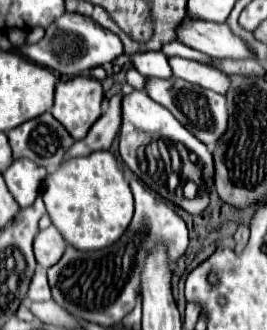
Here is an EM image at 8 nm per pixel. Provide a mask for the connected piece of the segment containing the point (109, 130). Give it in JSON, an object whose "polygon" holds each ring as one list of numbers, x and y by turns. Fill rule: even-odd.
{"polygon":[[124,91,110,97,110,105,106,113,92,125,92,129,84,139,76,141,70,147,68,157,80,157,80,155,90,155,92,151,98,151,98,149,110,149,122,125,122,97,124,97]]}

